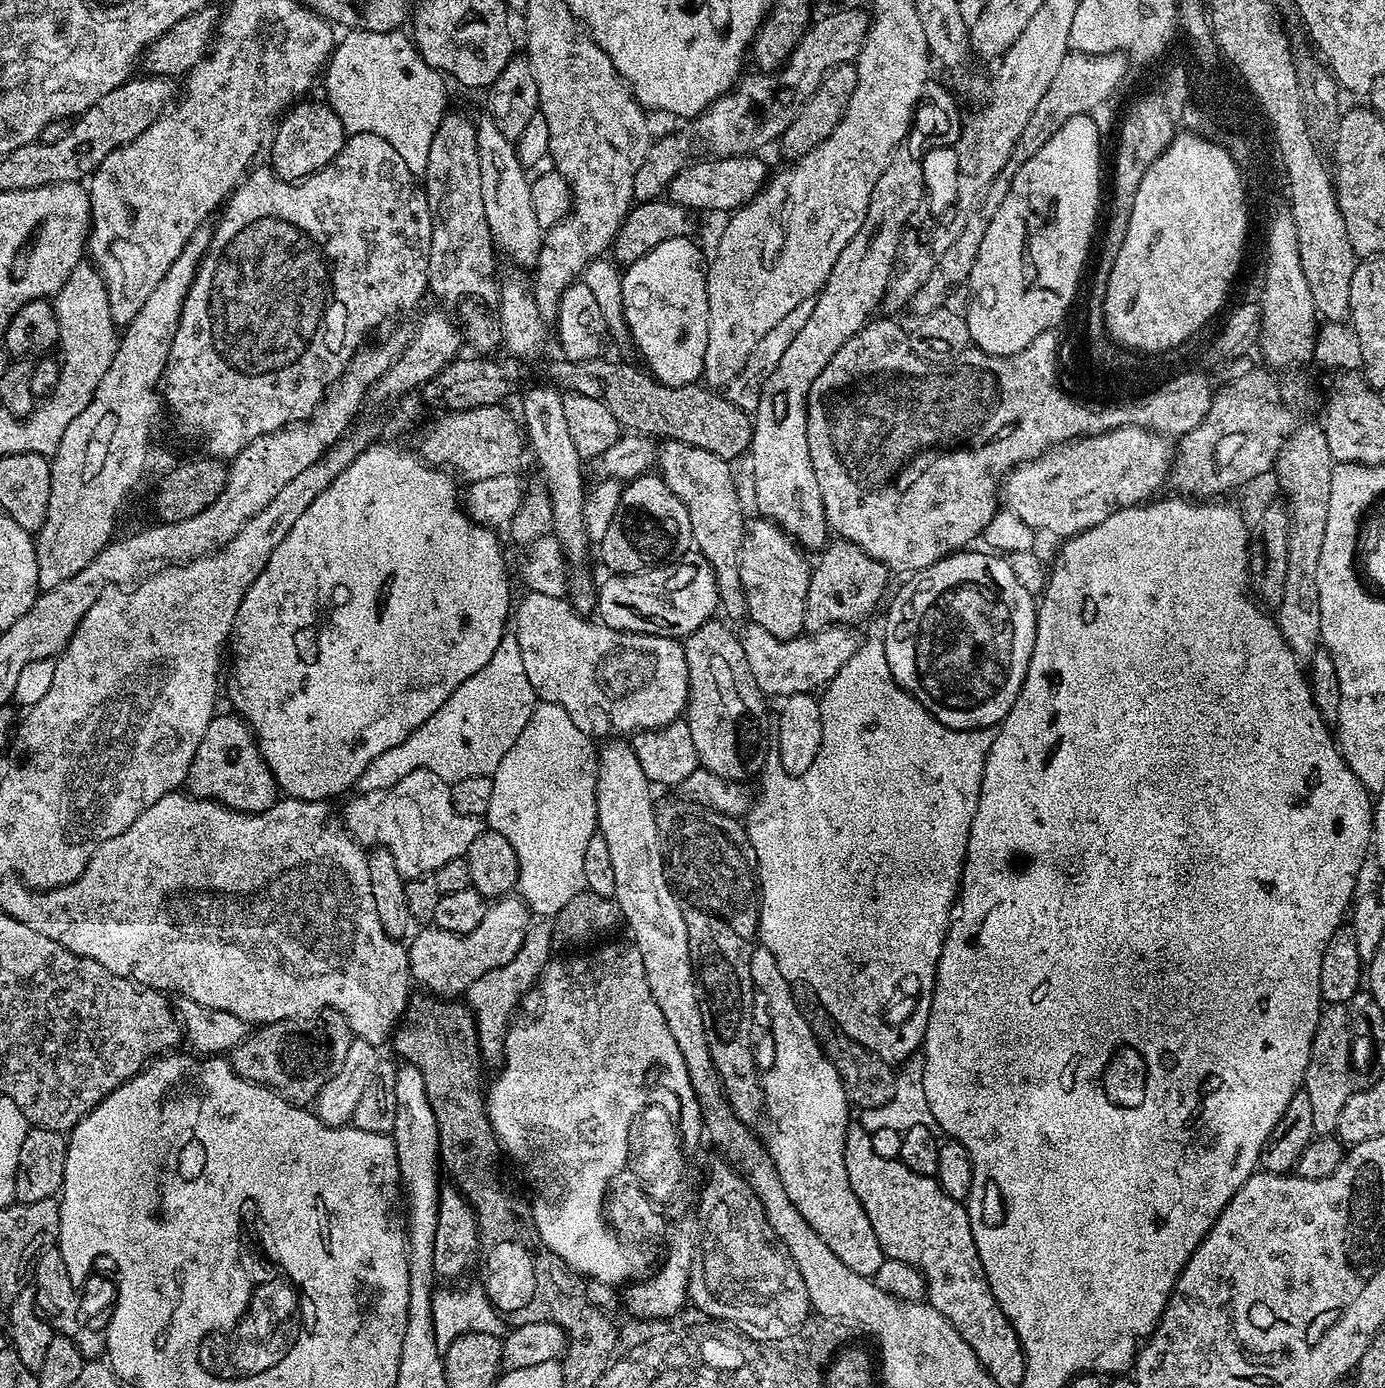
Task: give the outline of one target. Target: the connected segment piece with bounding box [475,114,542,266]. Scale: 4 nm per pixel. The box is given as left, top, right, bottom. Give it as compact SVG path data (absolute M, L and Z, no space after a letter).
M481 116L481 120L475 121L478 162L482 166L482 203L486 206L486 222L492 231L492 239L503 251L504 248L508 251L516 266L535 265L540 253L542 229L538 226L534 201L530 198L532 180L518 158L515 143L498 130L491 116Z

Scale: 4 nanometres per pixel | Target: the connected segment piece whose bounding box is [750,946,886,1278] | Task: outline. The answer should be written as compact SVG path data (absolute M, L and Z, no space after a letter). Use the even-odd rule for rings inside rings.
M758 946L750 954L750 978L757 989L768 992L768 1000L772 1003L772 1044L776 1053L772 1056L772 1065L762 1076L764 1089L764 1106L766 1120L772 1125L768 1128L766 1147L774 1166L778 1170L778 1178L782 1186L786 1186L786 1194L790 1194L790 1202L810 1222L810 1226L854 1270L854 1274L875 1277L876 1271L886 1259L878 1237L874 1235L874 1226L870 1226L870 1218L866 1218L866 1210L862 1210L862 1202L858 1202L858 1194L850 1190L850 1177L846 1175L846 1130L850 1126L848 1108L850 1101L842 1086L842 1078L838 1078L838 1070L826 1058L820 1048L820 1042L810 1030L806 1018L798 1010L794 1002L792 984L785 978L784 972L778 970L778 962L774 962L774 954L762 946Z

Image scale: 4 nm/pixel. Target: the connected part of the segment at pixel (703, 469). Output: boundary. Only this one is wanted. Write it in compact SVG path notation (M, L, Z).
M664 440L658 448L658 474L682 498L682 506L690 514L690 530L695 551L710 562L710 566L716 575L716 585L720 595L720 608L723 615L729 621L740 622L748 615L748 603L746 602L746 590L742 586L742 574L740 573L740 547L746 527L746 515L740 509L740 496L736 493L736 484L732 481L732 472L729 461L724 460L718 454L710 454L710 450L702 450L698 446L683 444L677 440Z

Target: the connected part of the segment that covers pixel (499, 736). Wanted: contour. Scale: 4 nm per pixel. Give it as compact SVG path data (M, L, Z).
M505 634L502 642L498 642L498 650L494 650L490 662L478 674L466 678L406 742L394 746L394 750L386 750L386 754L378 754L370 766L366 766L364 773L360 775L358 785L360 792L373 792L374 790L386 790L394 786L394 782L402 782L406 774L410 774L419 768L428 768L438 778L442 778L447 784L458 782L462 778L470 778L474 774L492 776L498 770L498 764L509 753L511 746L518 739L518 734L525 729L530 720L532 711L536 708L538 697L534 686L530 686L530 678L526 678L526 669L522 662L522 650L518 647L518 638L514 634Z

